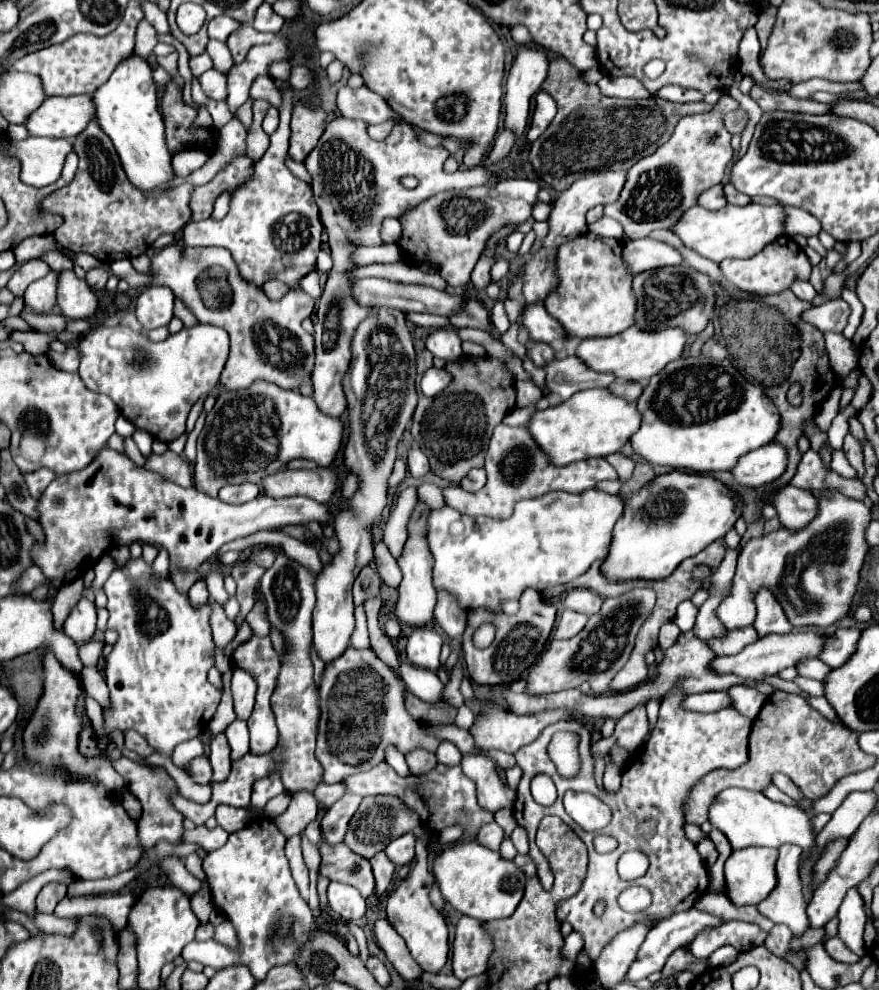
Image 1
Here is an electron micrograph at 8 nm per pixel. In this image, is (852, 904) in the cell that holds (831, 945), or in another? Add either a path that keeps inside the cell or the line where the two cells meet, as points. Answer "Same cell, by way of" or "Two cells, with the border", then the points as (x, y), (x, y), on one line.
Two cells, with the border (837, 936), (853, 953), (862, 956)

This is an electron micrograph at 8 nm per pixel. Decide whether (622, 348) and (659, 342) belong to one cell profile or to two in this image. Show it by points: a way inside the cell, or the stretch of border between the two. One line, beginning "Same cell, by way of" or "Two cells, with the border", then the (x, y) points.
Same cell, by way of (640, 351)

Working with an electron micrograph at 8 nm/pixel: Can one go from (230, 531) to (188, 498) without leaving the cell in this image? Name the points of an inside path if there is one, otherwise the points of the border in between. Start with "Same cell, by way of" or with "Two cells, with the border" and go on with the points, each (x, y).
Same cell, by way of (231, 529)

